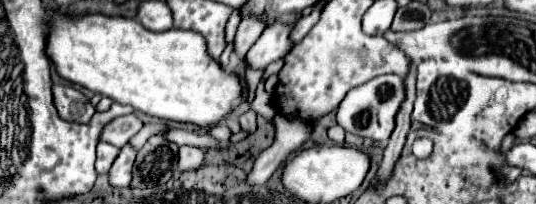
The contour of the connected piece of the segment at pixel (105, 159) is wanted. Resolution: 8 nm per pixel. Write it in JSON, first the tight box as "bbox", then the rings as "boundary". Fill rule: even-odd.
{"bbox":[95,143,119,173],"boundary":[[[99,143],[97,145],[97,161],[95,161],[95,171],[97,173],[109,173],[115,157],[119,155],[119,149],[113,147],[111,143]]]}

